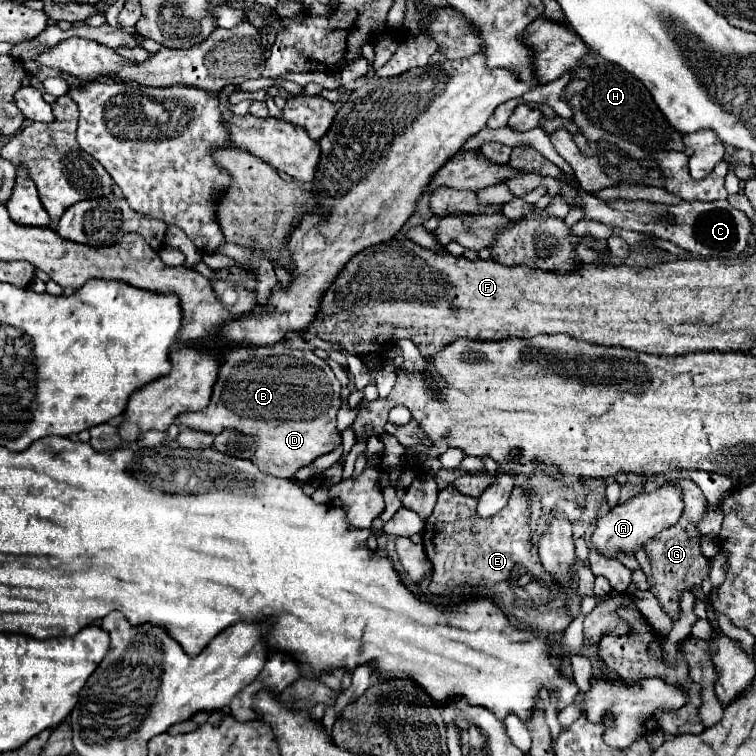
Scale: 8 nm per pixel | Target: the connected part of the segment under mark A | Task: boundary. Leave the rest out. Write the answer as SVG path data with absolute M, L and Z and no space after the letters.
M661 486L655 492L633 496L627 502L617 504L615 508L611 508L605 516L601 516L595 524L591 544L605 558L617 558L619 552L623 552L627 556L633 556L661 528L675 524L679 520L681 512L683 512L681 490L677 490L673 486Z

